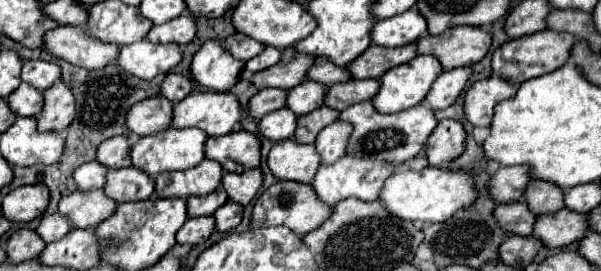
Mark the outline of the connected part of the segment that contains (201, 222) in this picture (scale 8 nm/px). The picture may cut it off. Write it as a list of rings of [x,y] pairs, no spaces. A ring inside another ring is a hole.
[[[214,217],[188,219],[176,233],[176,241],[180,245],[198,245],[206,241],[212,231],[214,231]]]

